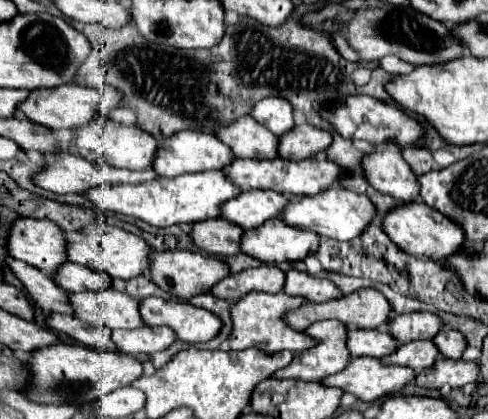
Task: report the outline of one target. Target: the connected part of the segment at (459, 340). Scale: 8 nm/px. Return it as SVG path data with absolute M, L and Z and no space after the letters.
M442 329L442 333L438 333L438 337L434 337L432 341L434 345L438 345L438 351L448 359L460 359L462 349L466 347L462 333L454 329Z

